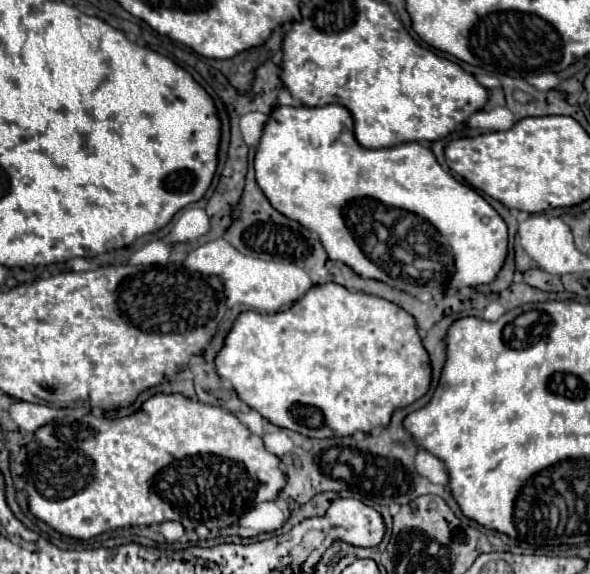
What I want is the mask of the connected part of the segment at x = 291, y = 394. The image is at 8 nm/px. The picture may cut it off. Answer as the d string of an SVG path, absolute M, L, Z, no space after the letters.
M324 284L324 286L314 286L308 290L306 296L302 296L290 310L278 312L278 314L258 314L258 312L242 312L230 334L226 336L226 344L220 350L220 354L216 356L216 370L220 374L220 378L230 380L234 390L238 392L238 396L254 410L258 410L266 420L270 420L272 424L280 426L280 428L288 428L294 432L300 432L308 438L334 438L334 436L350 436L354 432L364 432L368 434L374 428L382 428L388 426L394 412L400 408L410 406L412 402L416 402L418 398L422 398L428 390L430 390L430 382L432 382L432 364L430 364L430 356L422 344L422 338L418 336L418 328L416 328L416 320L404 312L400 306L378 298L378 296L370 296L364 292L350 292L344 286L338 284Z

